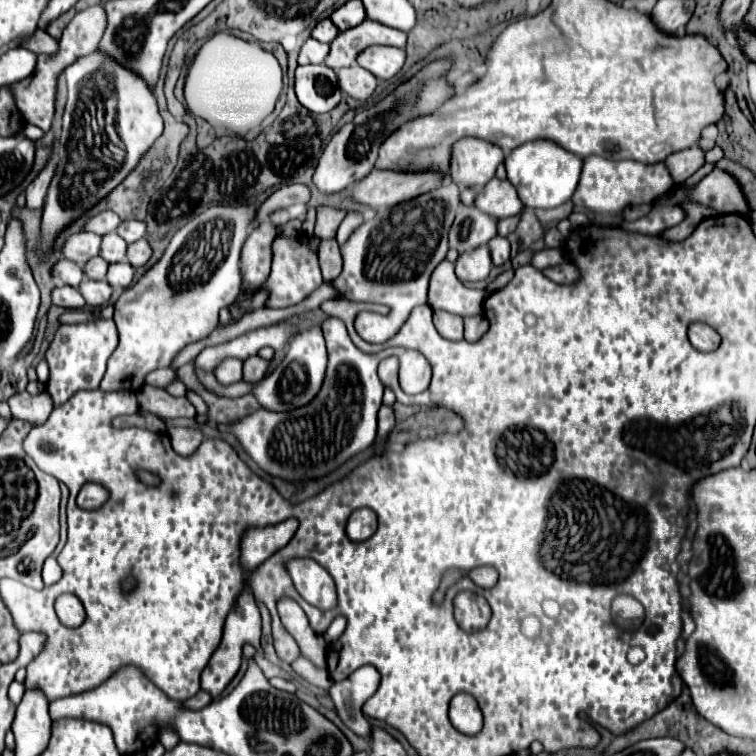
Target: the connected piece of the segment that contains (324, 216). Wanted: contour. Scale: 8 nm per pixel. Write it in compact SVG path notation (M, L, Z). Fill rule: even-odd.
M331 207L317 209L317 223L315 223L315 237L317 239L335 239L337 227L343 221L345 211L337 211Z

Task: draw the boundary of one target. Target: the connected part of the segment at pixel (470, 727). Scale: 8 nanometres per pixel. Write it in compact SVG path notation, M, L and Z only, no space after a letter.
M459 693L451 699L449 719L451 719L453 727L465 735L477 735L483 727L481 709L479 709L477 701L467 693Z

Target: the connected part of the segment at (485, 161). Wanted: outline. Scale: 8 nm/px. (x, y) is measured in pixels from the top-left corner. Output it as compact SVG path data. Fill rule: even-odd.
M461 139L453 147L451 181L469 189L485 187L493 177L497 167L503 163L503 151L485 143L483 139Z

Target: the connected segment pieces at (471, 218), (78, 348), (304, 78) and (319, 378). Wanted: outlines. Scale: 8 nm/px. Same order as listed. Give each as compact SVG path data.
M463 207L451 229L449 229L449 247L459 253L477 249L479 245L489 243L497 235L497 219L489 219L489 215L477 211L477 207Z
M97 319L91 323L77 323L77 325L61 325L55 333L53 343L47 349L47 363L49 363L49 381L45 385L47 393L53 399L53 407L63 405L69 397L83 389L97 389L107 359L117 347L117 329L113 319Z
M327 65L297 67L295 93L299 103L313 113L329 113L341 103L337 75Z
M311 327L305 329L301 333L297 333L293 337L293 343L289 343L289 351L285 355L285 359L281 361L281 365L275 369L275 373L271 373L269 377L265 377L263 381L257 383L247 383L247 381L239 381L233 383L229 387L221 387L215 379L215 375L201 375L201 371L195 369L197 377L201 379L201 383L217 393L217 395L225 395L225 397L243 397L247 393L255 395L255 399L259 401L261 407L269 409L269 411L295 411L305 407L309 401L313 401L317 397L317 393L323 387L323 379L325 379L325 369L327 369L327 351L325 351L325 339L319 327Z

